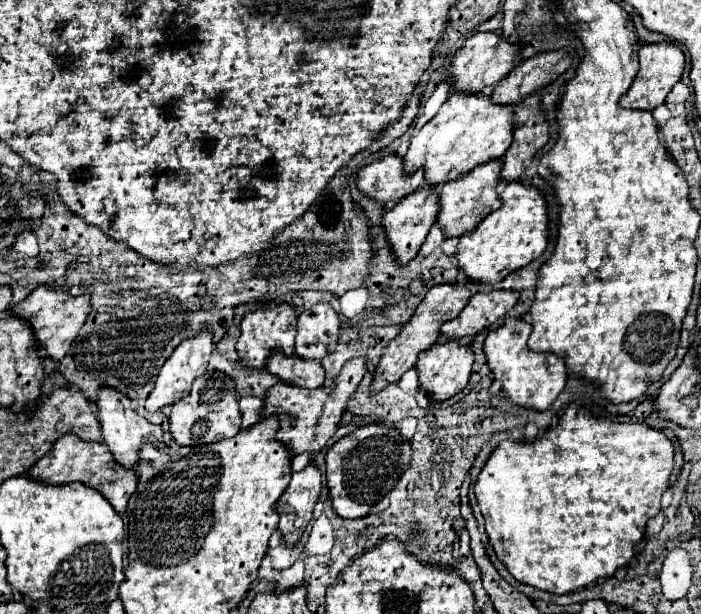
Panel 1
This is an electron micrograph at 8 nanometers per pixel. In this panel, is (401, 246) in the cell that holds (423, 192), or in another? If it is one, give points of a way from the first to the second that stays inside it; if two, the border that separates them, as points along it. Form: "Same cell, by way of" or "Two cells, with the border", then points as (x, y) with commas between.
Same cell, by way of (395, 222)

